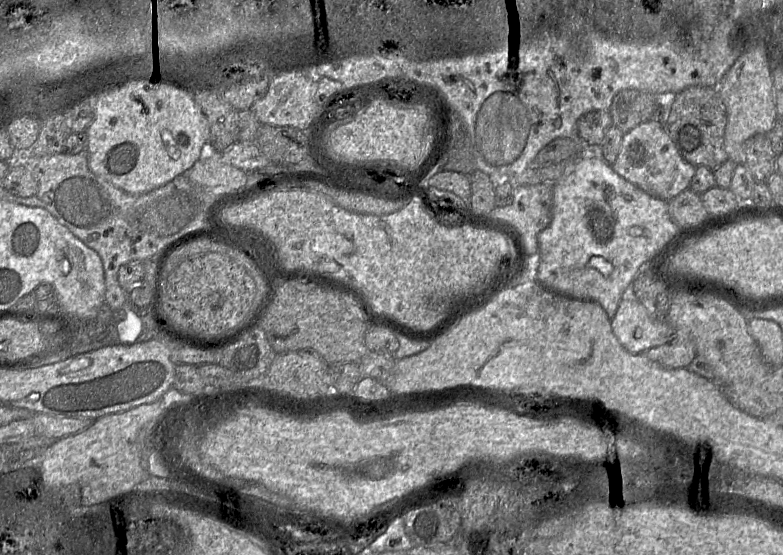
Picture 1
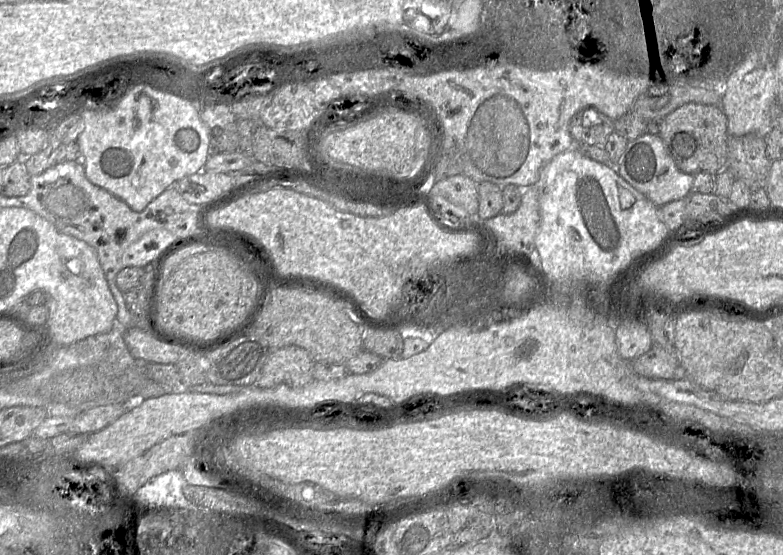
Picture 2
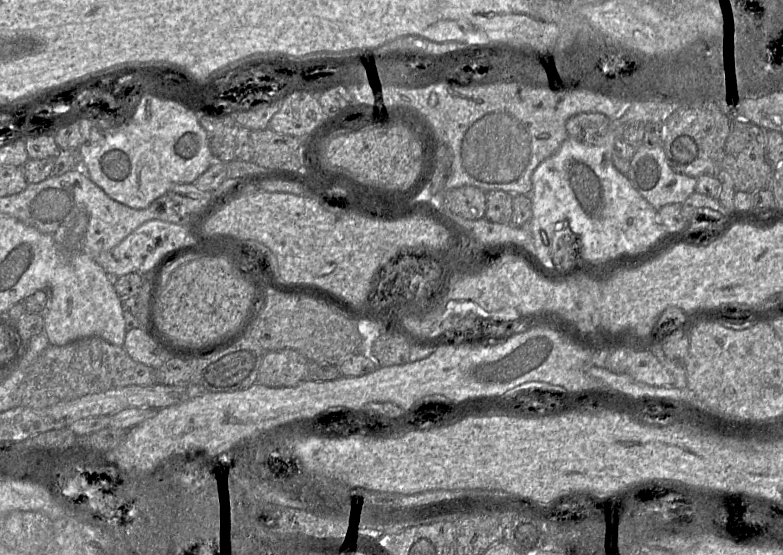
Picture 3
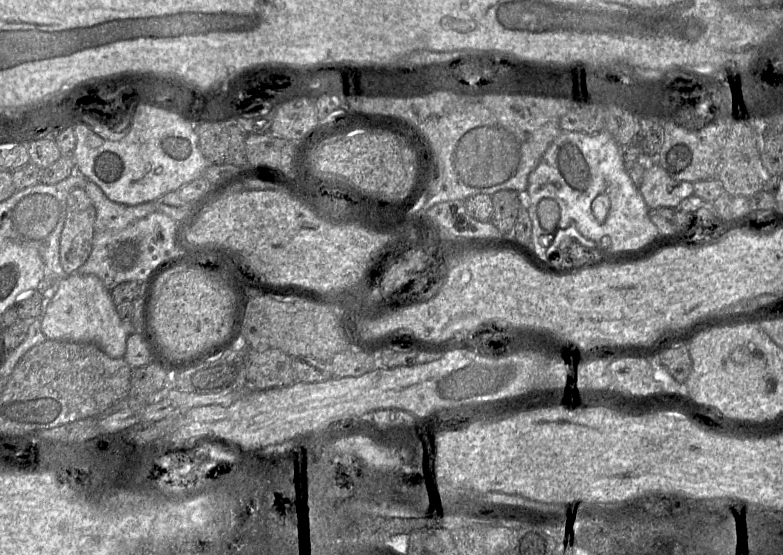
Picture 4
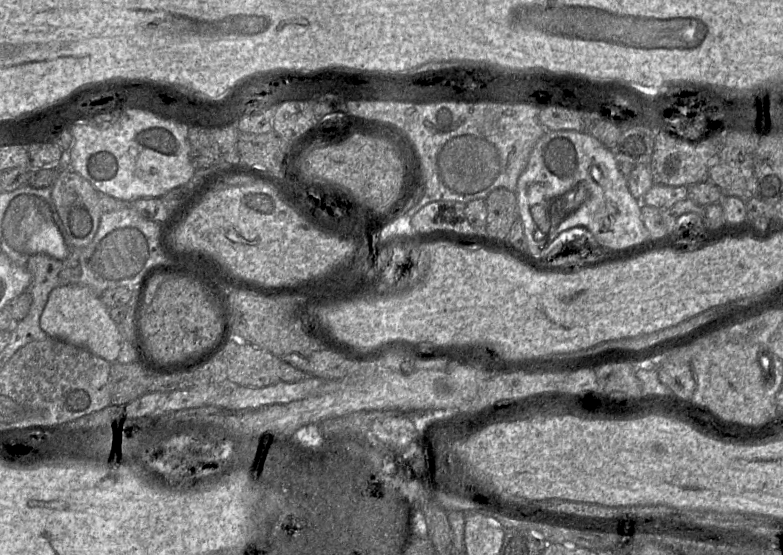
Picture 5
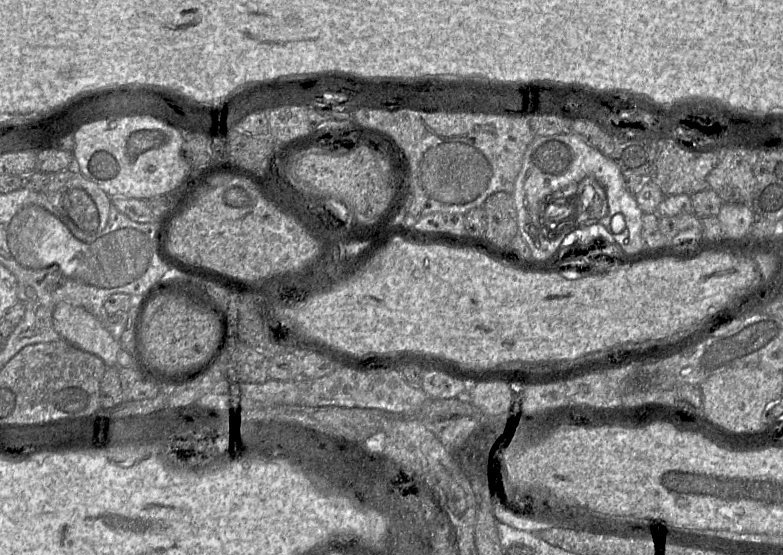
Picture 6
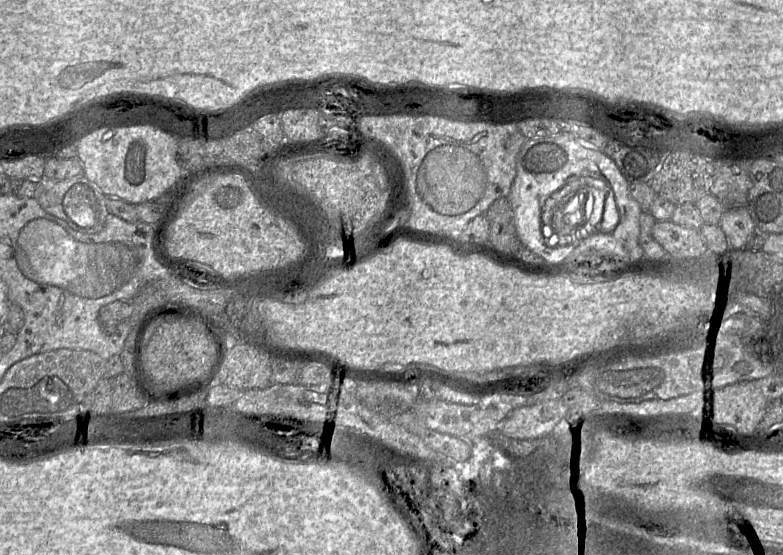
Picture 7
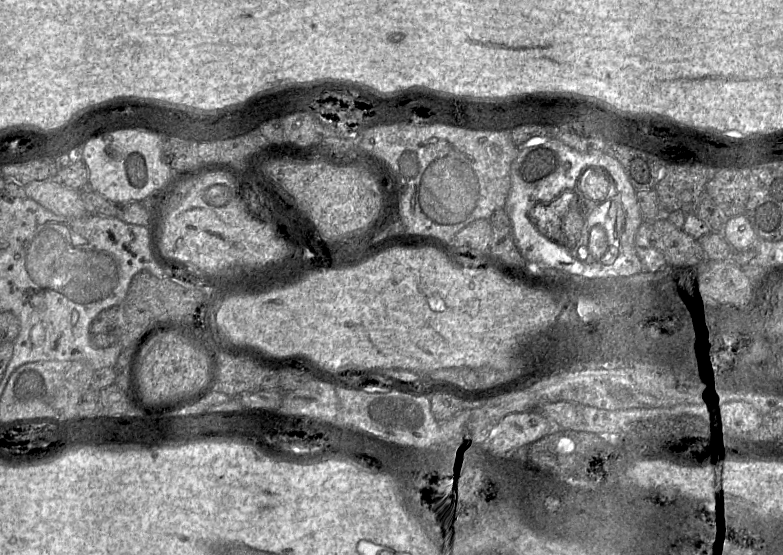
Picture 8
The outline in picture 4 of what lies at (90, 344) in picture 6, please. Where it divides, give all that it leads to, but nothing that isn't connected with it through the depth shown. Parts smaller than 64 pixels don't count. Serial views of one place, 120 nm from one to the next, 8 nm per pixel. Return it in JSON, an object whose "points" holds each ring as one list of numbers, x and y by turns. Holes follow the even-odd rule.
{"points":[[72,273,56,284,56,292,42,318,41,330,48,340,94,344,111,358,123,358,126,351,127,333,110,290,93,274]]}

